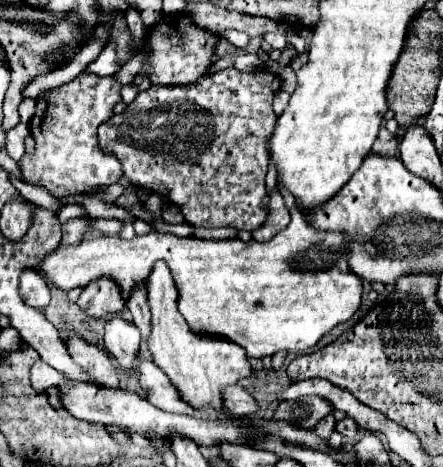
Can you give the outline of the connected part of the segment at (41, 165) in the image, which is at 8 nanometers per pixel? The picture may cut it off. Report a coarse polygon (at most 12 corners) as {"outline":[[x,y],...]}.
{"outline":[[82,72],[40,94],[22,180],[56,200],[116,184],[98,126],[122,100]]}

